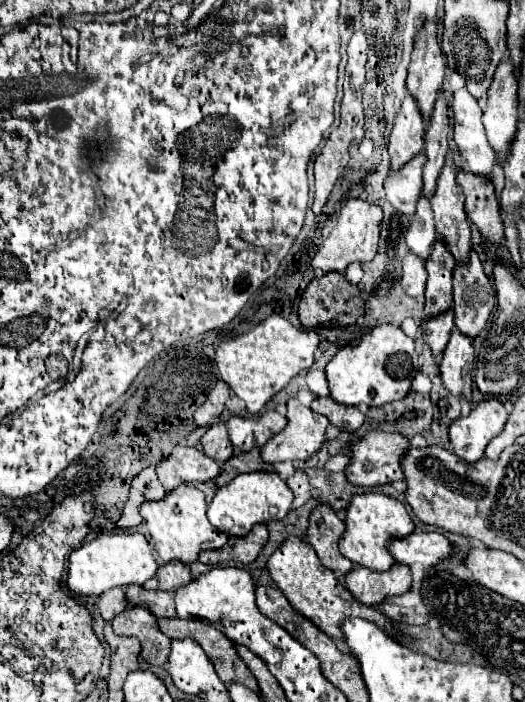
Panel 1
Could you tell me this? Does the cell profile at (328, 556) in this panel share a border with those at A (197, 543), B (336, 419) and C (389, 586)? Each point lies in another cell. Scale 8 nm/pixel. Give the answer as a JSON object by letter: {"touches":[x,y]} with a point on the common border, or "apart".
{"A":"apart","B":"apart","C":{"touches":[348,572]}}

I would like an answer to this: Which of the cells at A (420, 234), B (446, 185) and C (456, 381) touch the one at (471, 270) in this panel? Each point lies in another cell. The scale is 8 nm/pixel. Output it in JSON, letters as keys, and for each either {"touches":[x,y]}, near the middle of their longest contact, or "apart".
{"A":"apart","B":{"touches":[466,260]},"C":{"touches":[463,333]}}

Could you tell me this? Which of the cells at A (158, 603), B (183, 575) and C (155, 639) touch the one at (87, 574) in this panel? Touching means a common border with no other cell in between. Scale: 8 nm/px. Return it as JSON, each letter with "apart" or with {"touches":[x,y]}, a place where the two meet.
{"A":{"touches":[133,584]},"B":{"touches":[152,576]},"C":"apart"}

